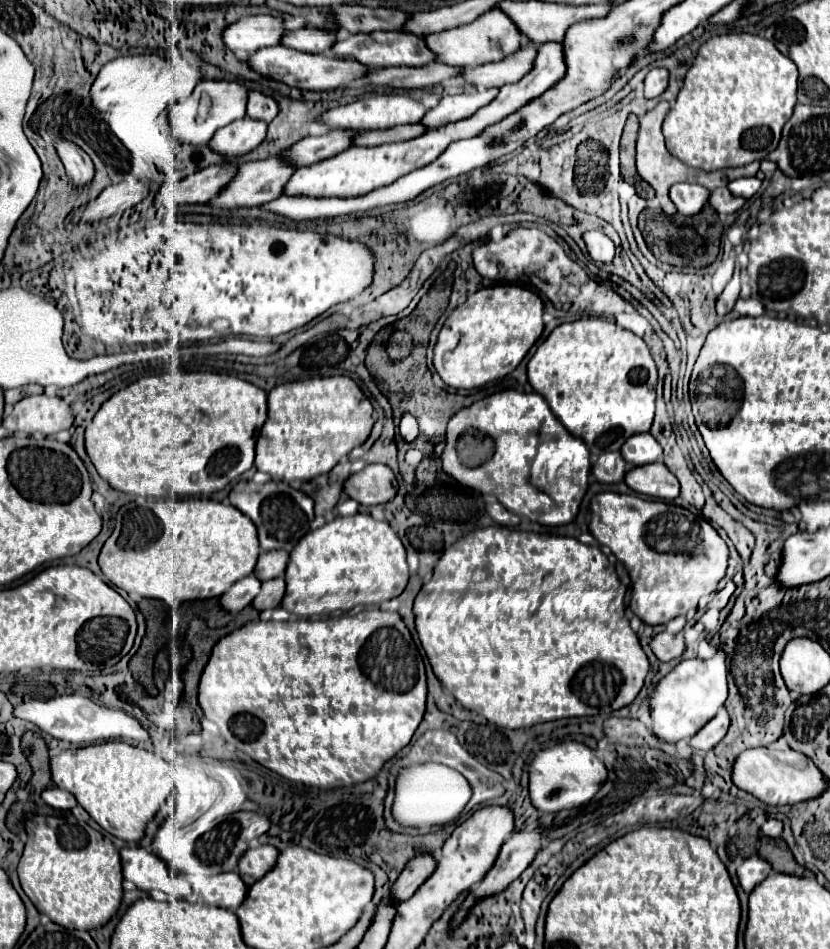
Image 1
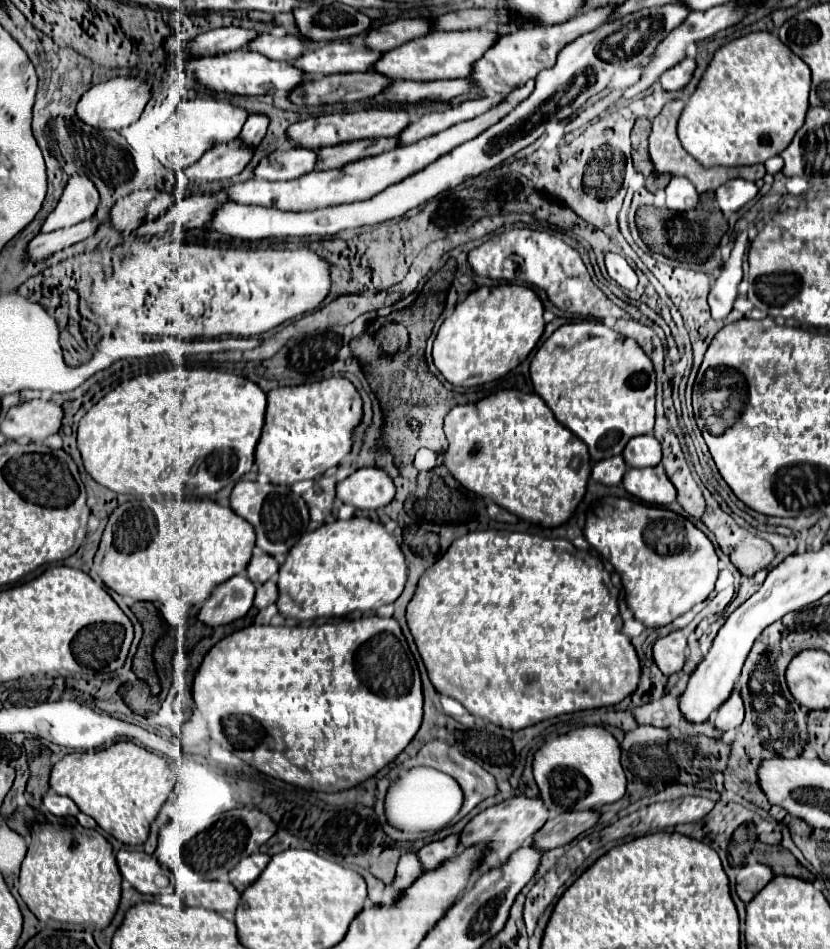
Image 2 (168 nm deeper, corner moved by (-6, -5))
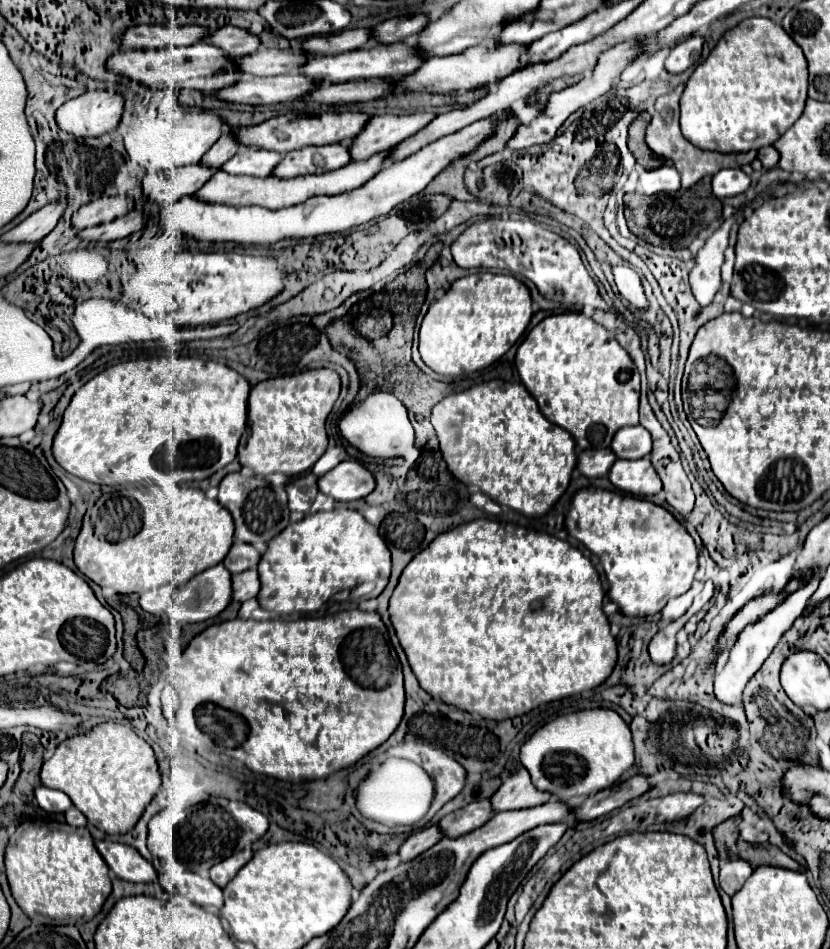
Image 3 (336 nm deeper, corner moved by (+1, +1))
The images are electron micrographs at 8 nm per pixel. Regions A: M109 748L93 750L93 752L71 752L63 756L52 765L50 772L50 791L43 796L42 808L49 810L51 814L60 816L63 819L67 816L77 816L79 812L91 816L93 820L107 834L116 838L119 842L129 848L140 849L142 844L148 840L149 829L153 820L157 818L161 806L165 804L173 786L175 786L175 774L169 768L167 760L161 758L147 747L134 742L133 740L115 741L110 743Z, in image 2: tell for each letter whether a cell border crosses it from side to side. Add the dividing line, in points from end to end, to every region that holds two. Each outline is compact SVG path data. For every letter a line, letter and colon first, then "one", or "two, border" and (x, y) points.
A: two, border (51, 790), (66, 795), (80, 811)

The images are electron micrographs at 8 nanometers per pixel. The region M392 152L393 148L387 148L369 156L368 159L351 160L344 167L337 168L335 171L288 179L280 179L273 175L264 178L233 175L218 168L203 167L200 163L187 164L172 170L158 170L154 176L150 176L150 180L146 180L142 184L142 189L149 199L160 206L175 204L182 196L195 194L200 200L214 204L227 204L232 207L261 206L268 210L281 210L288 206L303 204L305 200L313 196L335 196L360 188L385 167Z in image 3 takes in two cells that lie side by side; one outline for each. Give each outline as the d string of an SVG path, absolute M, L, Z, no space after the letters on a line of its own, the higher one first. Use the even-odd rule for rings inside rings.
M387 148L382 152L376 152L369 156L368 159L351 160L344 167L337 168L335 171L322 172L320 175L302 175L288 179L280 179L273 175L264 178L233 175L219 169L216 175L208 179L204 187L195 193L195 196L198 196L204 202L227 204L227 206L232 207L261 206L268 208L268 210L281 210L281 208L287 208L288 206L303 204L305 200L313 196L335 196L360 188L385 167L392 152L393 148Z
M200 163L158 170L142 184L143 193L160 206L172 205L182 196L198 192L217 171L218 168L203 167Z

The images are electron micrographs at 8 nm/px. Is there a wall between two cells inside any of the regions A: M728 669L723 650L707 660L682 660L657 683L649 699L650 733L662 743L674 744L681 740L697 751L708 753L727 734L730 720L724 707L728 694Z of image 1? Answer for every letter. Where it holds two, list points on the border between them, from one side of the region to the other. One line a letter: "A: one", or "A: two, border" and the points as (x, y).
A: two, border (723, 707), (721, 706), (703, 727), (686, 740)

